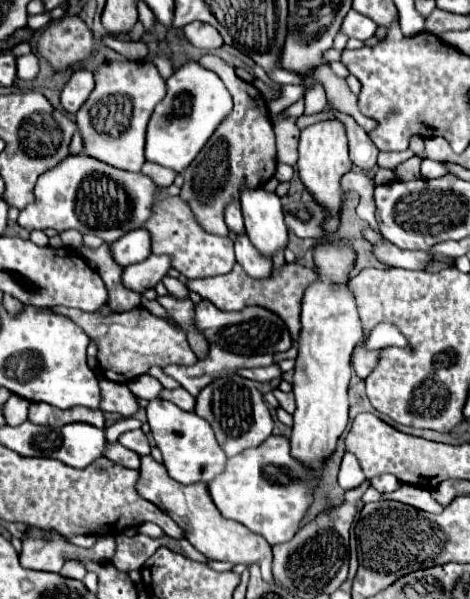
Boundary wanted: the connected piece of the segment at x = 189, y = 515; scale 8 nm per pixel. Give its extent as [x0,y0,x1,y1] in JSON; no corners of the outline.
[138,455,274,583]

